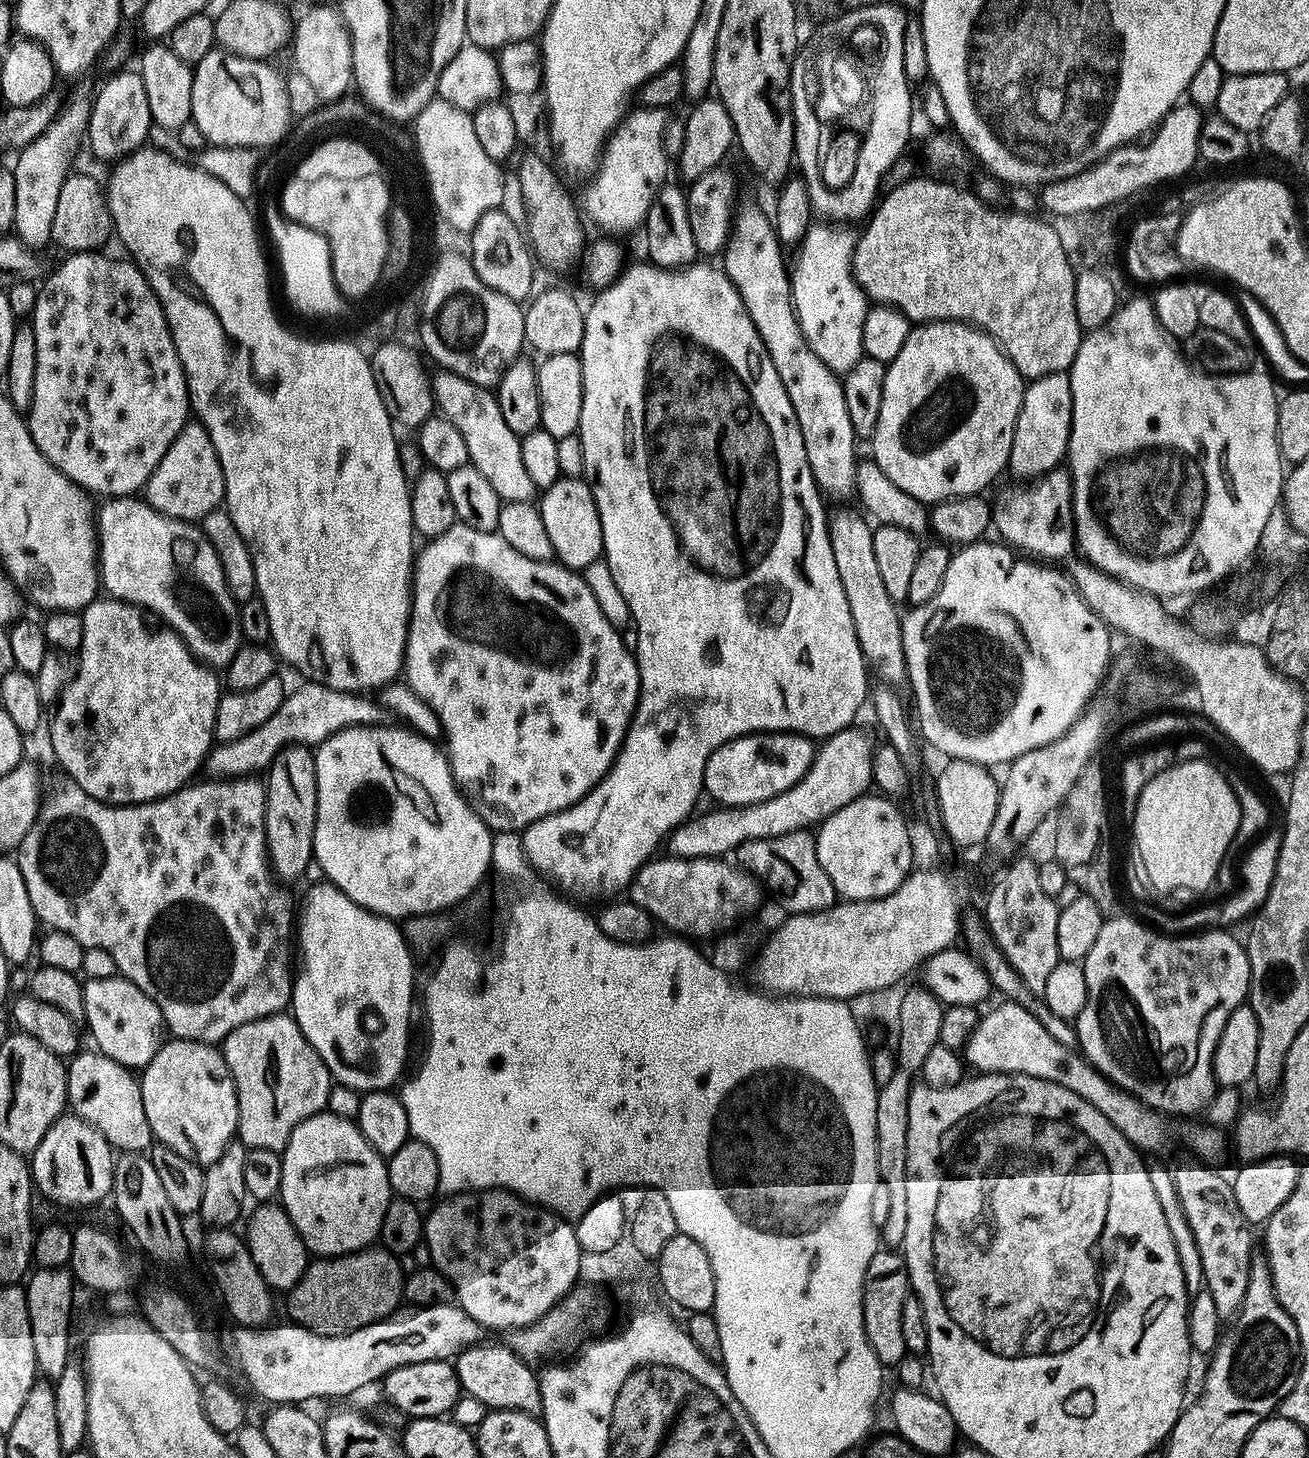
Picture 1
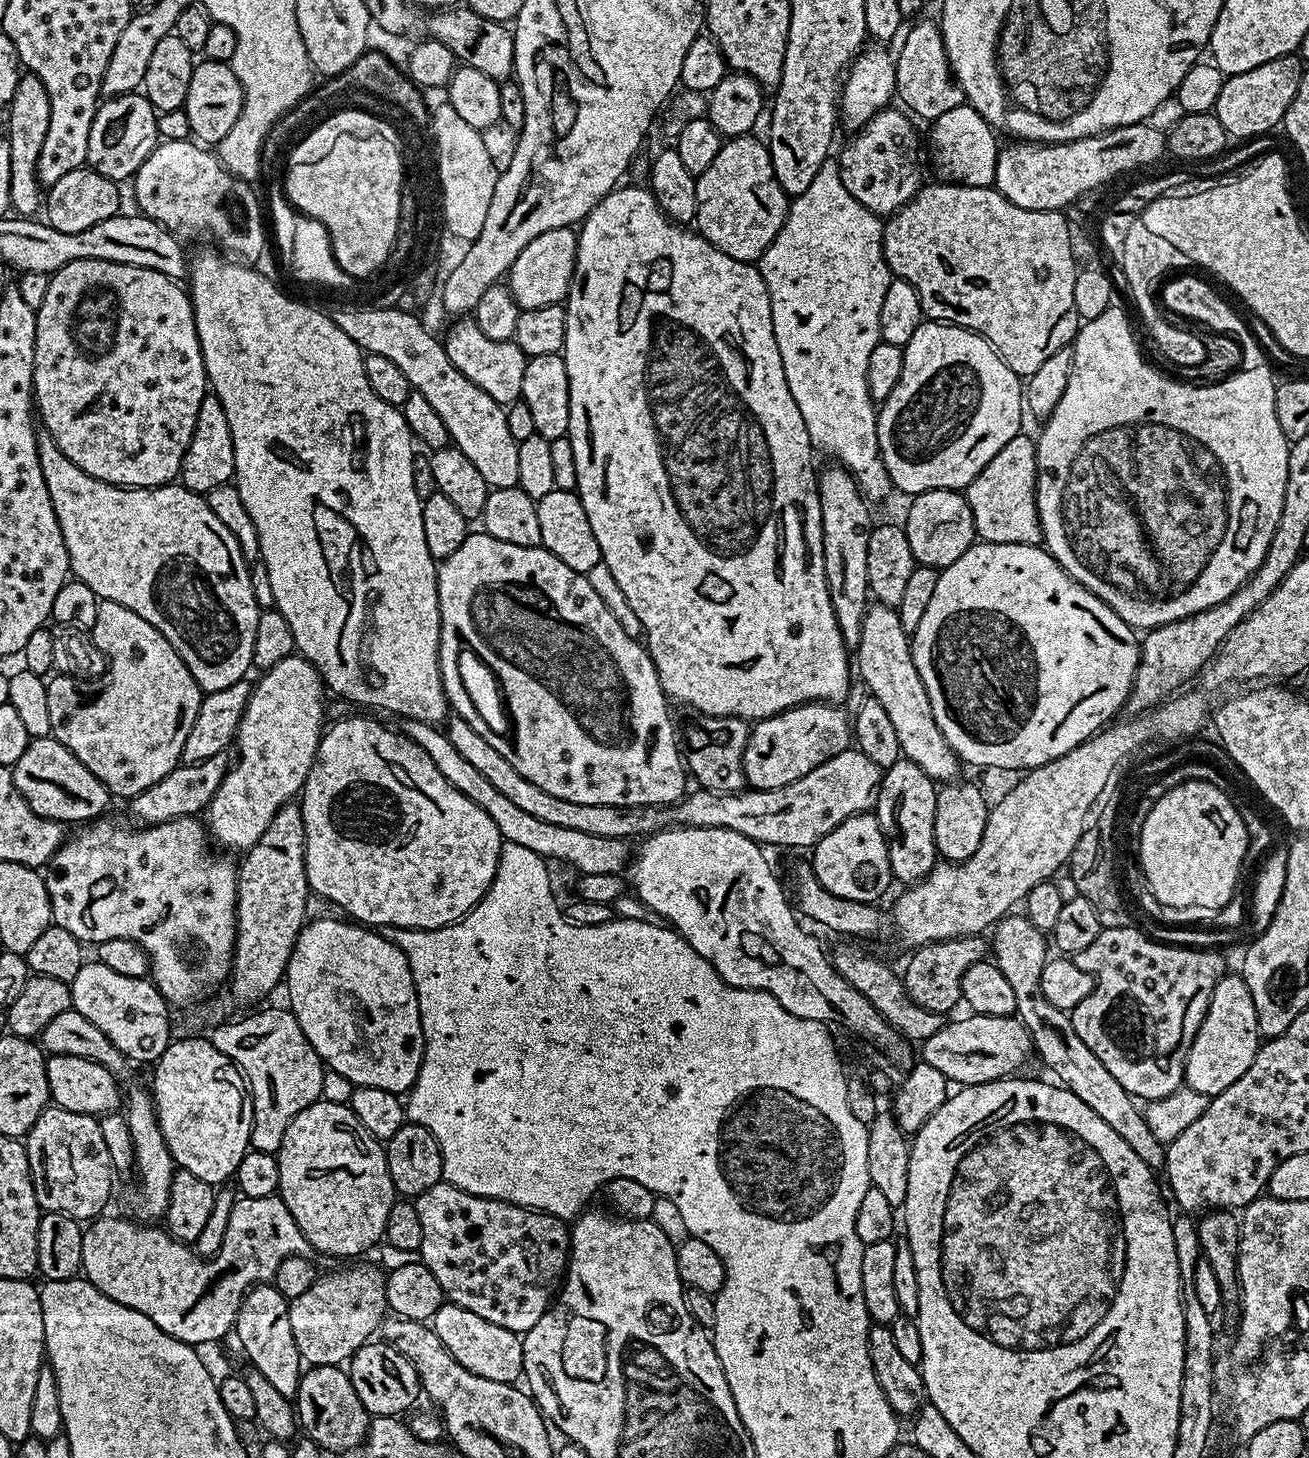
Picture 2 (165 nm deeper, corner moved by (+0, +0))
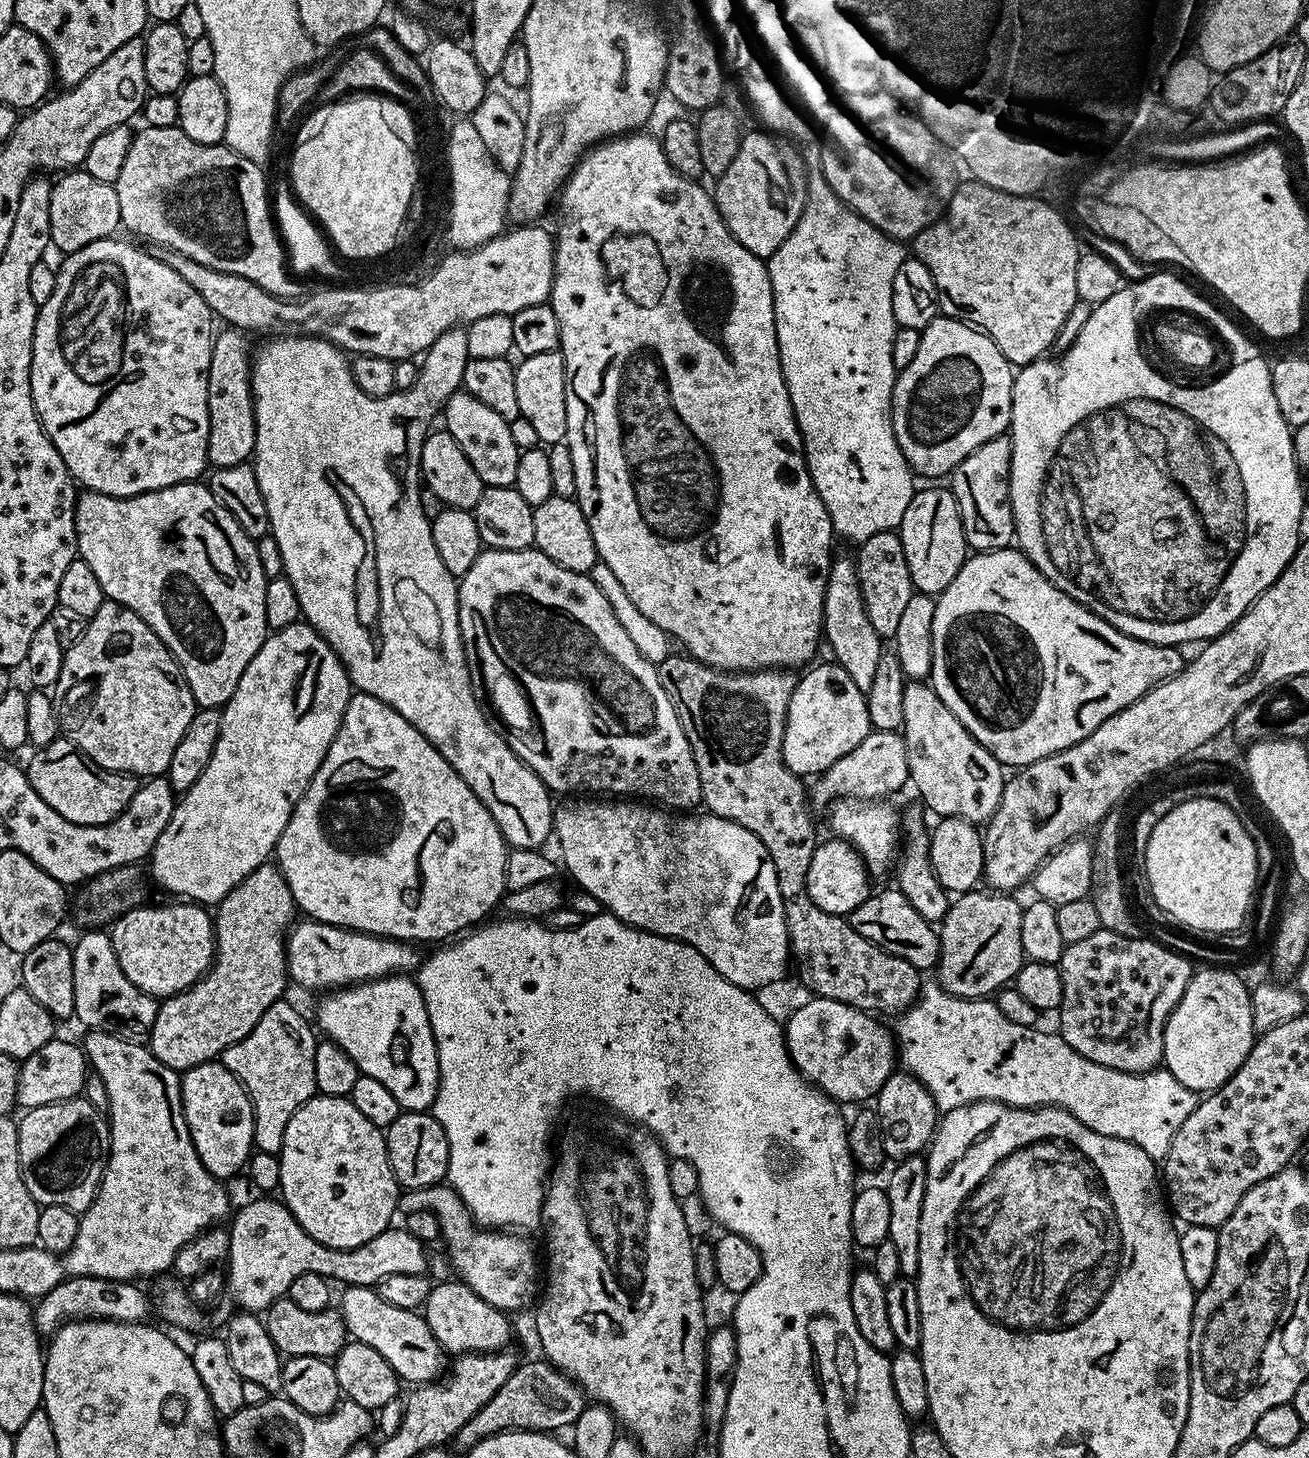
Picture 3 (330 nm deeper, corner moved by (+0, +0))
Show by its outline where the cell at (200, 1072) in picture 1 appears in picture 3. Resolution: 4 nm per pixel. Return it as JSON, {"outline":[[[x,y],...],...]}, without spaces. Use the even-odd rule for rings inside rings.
{"outline":[[[209,1062],[189,1068],[180,1078],[182,1090],[182,1106],[186,1126],[190,1130],[190,1138],[194,1142],[194,1150],[198,1158],[202,1158],[202,1166],[210,1170],[217,1180],[227,1181],[227,1176],[232,1176],[236,1171],[247,1165],[249,1156],[254,1151],[252,1135],[254,1134],[254,1122],[252,1121],[252,1100],[248,1096],[248,1090],[240,1082],[240,1077],[232,1073],[223,1062]]]}

